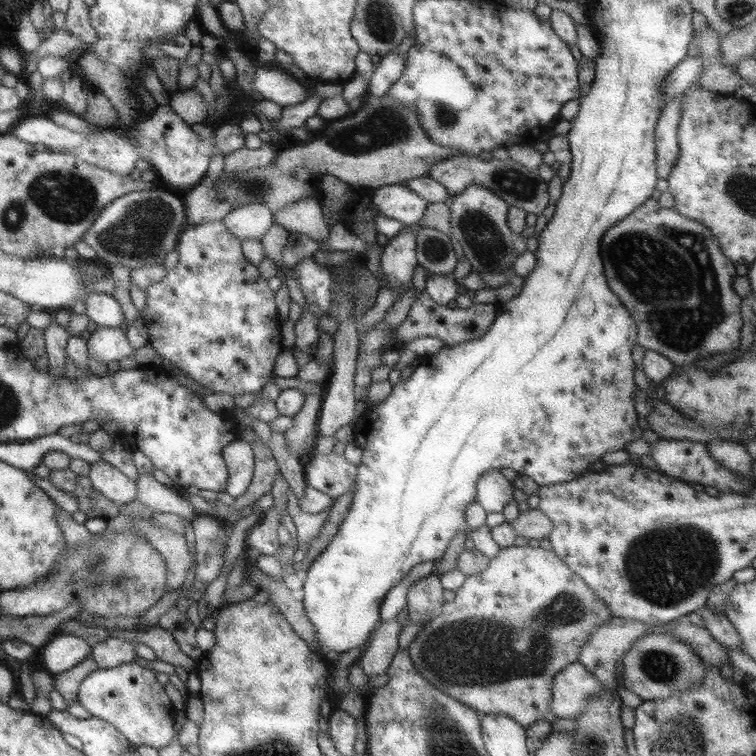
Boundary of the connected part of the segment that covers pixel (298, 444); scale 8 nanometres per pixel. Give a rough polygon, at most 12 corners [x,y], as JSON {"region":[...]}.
{"region":[[308,394],[284,432],[287,447],[302,454],[316,432],[322,396]]}

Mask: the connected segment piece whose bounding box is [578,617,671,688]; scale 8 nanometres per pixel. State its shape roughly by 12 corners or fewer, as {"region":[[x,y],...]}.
{"region":[[613,617],[582,647],[578,662],[606,688],[640,637],[668,633]]}

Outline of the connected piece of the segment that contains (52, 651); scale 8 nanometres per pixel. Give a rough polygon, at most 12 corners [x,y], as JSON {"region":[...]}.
{"region":[[57,633],[40,650],[46,671],[59,676],[87,663],[86,640]]}

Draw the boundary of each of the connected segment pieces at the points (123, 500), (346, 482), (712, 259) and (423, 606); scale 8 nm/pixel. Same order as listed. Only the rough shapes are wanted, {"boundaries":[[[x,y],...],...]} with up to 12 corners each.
{"boundaries":[[[109,462],[92,463],[88,477],[118,505],[137,499],[137,480]],[[344,455],[316,456],[305,468],[308,488],[337,499],[358,469]],[[650,198],[600,254],[637,343],[676,366],[740,357],[738,273]],[[432,573],[410,588],[409,621],[424,623],[445,602],[440,576]]]}

